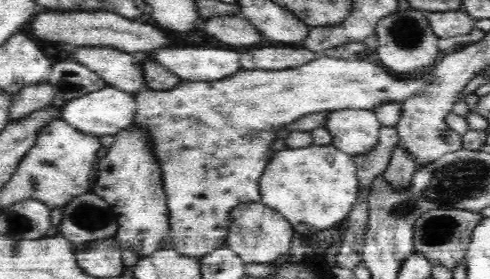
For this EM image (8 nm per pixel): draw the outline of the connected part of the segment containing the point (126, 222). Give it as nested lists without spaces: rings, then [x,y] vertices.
[[[143,124],[130,125],[128,129],[113,136],[112,146],[105,157],[98,162],[98,178],[90,188],[90,192],[104,199],[117,216],[119,230],[114,240],[119,242],[122,250],[134,252],[140,257],[150,256],[157,249],[164,248],[168,244],[169,237],[169,210],[163,168],[161,168],[161,162],[154,151],[155,140],[153,140],[151,128],[147,128]]]

